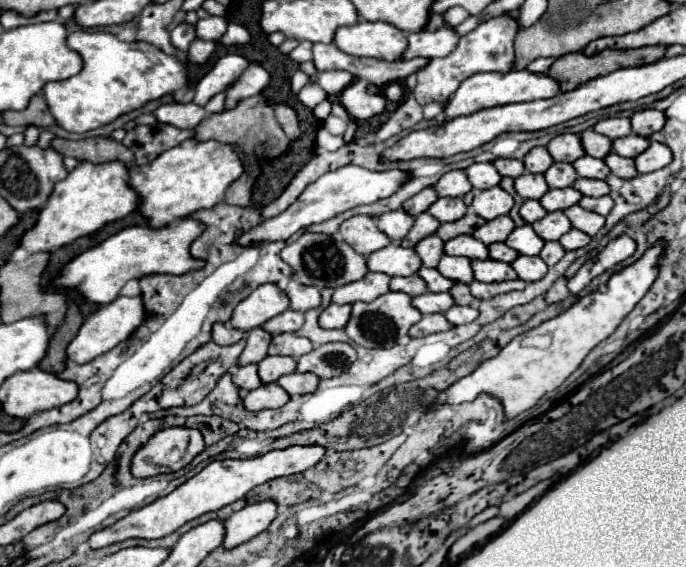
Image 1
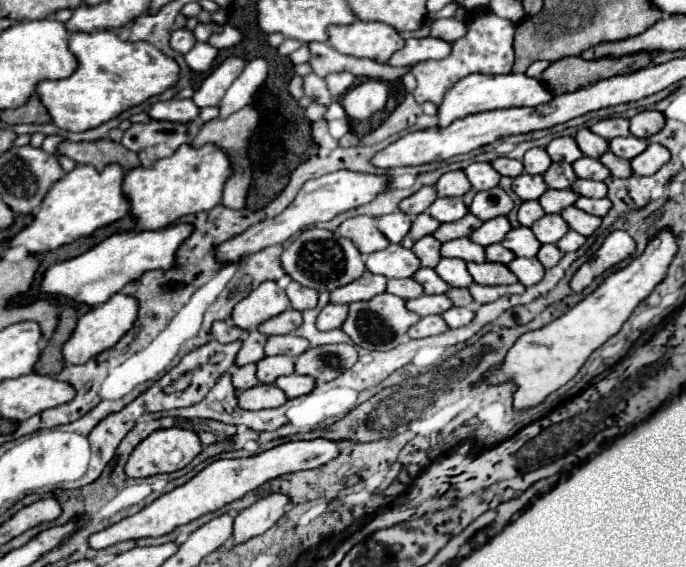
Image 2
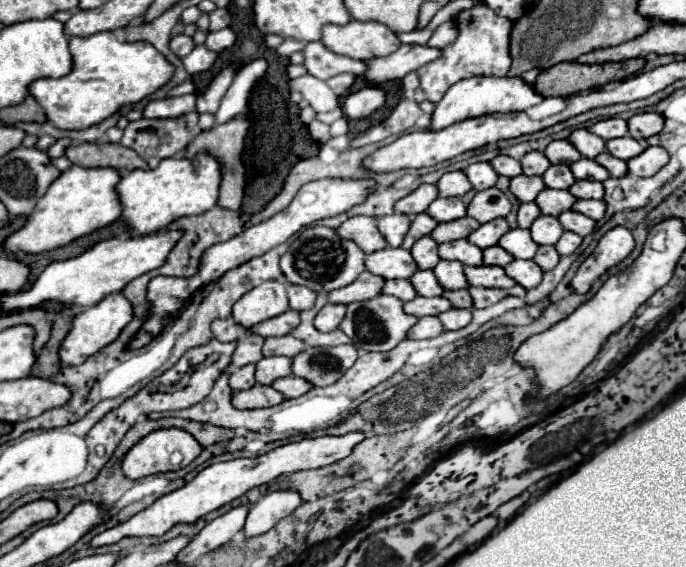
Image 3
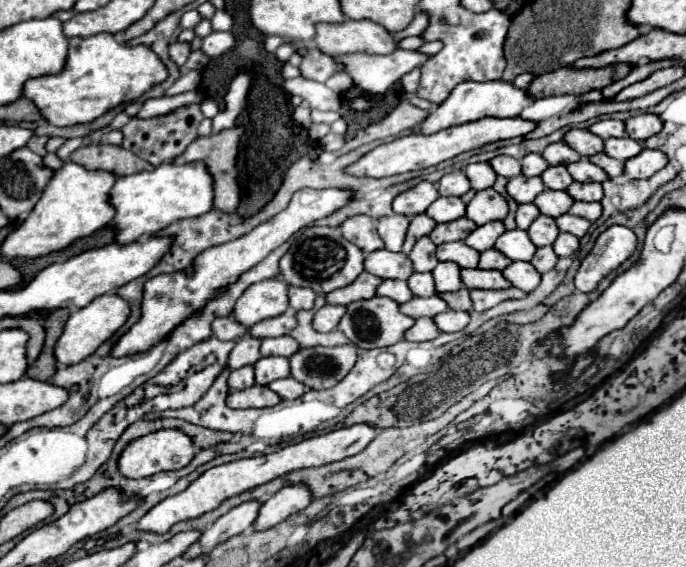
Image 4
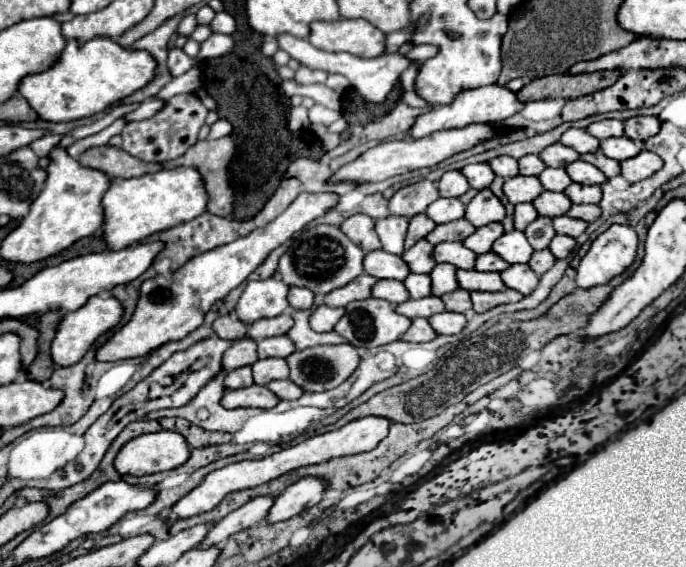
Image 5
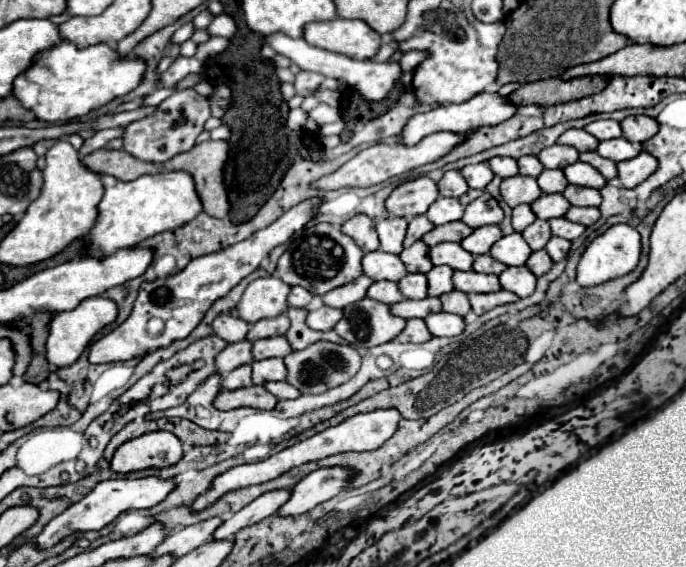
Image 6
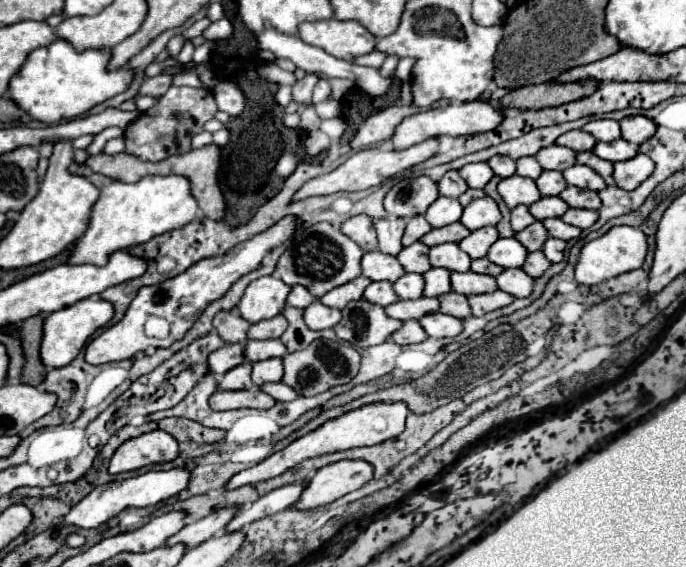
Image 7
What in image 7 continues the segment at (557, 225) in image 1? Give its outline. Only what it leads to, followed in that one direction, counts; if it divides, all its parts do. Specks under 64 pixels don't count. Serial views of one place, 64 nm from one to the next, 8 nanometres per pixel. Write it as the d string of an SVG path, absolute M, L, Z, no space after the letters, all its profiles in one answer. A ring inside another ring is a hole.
M534 222L534 224L530 224L528 228L524 228L522 232L516 234L516 240L520 240L520 244L524 244L524 248L528 252L540 250L544 246L546 238L548 238L548 234L546 234L546 230L540 222Z

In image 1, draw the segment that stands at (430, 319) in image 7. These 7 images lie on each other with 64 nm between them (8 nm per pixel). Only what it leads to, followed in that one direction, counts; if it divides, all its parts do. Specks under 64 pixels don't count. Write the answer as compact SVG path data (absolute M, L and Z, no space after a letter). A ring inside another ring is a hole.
M452 306L444 316L452 326L460 326L460 324L468 324L468 322L476 320L478 310L472 306Z

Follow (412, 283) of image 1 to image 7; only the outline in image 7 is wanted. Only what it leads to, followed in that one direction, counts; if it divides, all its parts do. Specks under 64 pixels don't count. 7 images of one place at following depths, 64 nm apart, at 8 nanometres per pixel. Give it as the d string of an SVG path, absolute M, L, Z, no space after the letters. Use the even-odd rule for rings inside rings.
M370 282L370 286L364 290L362 300L368 300L368 302L380 304L380 306L388 306L392 302L398 302L398 296L390 282Z

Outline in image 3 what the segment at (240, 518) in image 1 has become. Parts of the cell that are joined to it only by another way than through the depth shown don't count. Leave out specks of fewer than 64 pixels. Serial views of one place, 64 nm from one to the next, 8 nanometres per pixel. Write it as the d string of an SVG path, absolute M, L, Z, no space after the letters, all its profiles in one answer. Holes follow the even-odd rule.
M276 490L266 496L262 496L252 508L244 524L246 536L258 536L268 532L272 526L276 526L282 518L290 516L298 506L302 506L304 500L300 492L296 490Z

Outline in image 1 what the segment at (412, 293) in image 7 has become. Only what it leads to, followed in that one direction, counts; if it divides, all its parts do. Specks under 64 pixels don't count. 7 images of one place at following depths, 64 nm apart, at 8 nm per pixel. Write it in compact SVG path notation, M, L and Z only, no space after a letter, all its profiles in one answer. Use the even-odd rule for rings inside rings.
M420 268L418 276L426 282L426 286L428 286L430 292L448 292L448 290L454 286L452 280L444 278L444 276L442 276L438 270L434 270L434 268Z

